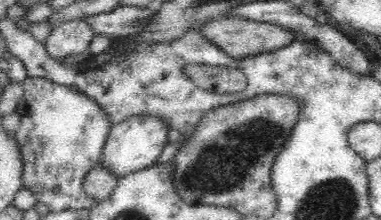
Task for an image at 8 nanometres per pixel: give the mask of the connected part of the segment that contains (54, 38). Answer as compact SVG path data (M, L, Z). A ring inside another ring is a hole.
M76 18L64 20L52 27L48 39L42 44L48 56L60 60L87 51L92 37L92 28L82 18Z

